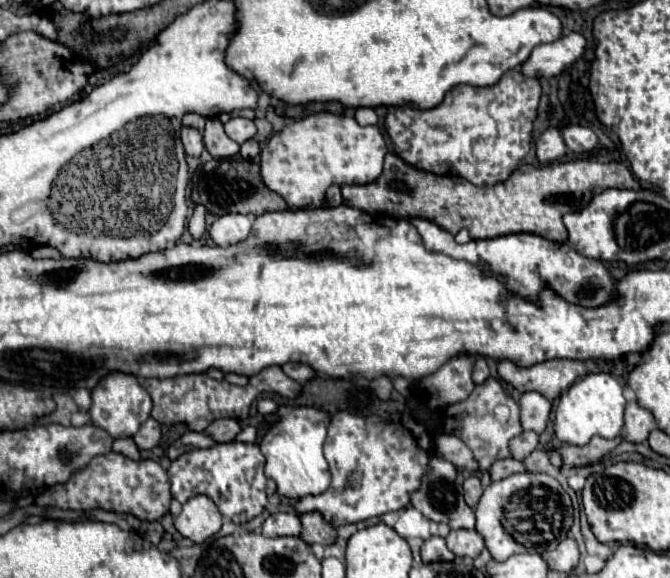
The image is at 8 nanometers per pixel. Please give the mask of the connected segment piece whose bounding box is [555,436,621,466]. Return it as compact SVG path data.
M595 436L587 446L571 446L571 444L559 444L555 450L561 454L563 464L567 466L585 466L601 460L605 454L609 454L617 444L621 442L621 436L613 440L605 440L601 436Z

